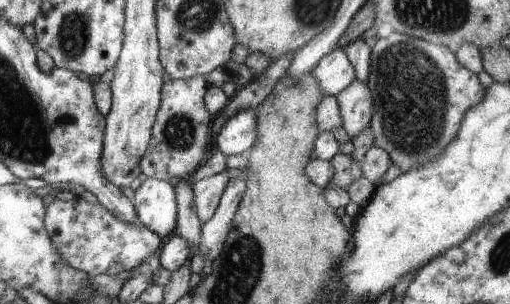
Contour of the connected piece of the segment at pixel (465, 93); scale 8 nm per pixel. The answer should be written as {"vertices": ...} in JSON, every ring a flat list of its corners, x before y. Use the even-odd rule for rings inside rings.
{"vertices":[[392,32,385,39,372,39,371,40,371,53,369,58,369,73,365,85,369,90,372,101,372,116,370,119,370,129,374,133,374,145,382,149,388,155,390,165,394,164,400,170,400,174,404,174,414,169,420,168,429,162,435,161,443,152,444,149,454,140,457,130,460,128,463,116,468,109,471,109,476,103,483,101,485,89,479,83,476,74,470,73,464,67,459,65,455,59,454,53,444,45,430,44,420,39,412,38]]}

